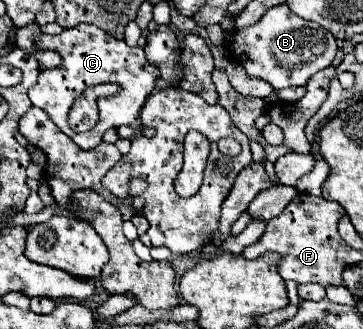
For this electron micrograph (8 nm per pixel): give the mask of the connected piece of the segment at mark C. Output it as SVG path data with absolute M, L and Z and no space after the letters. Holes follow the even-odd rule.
M78 24L74 28L64 30L58 36L40 36L40 46L42 48L50 48L50 46L58 46L60 54L62 54L62 64L60 68L54 70L40 70L38 82L36 86L28 92L30 100L34 106L42 108L48 112L48 116L52 118L52 122L64 132L68 134L80 148L84 150L92 150L102 142L102 136L108 128L120 128L124 124L134 124L140 108L144 106L146 98L152 94L154 90L154 82L156 82L156 66L152 66L146 56L144 50L140 46L128 46L124 40L118 40L114 36L108 36L104 30L90 26L90 24ZM104 82L116 82L122 86L122 92L110 98L98 98L98 110L100 110L100 120L96 124L96 128L92 128L90 132L74 132L68 124L68 114L72 104L76 102L76 98L82 96L82 92L88 86L96 86L96 84L104 84Z

